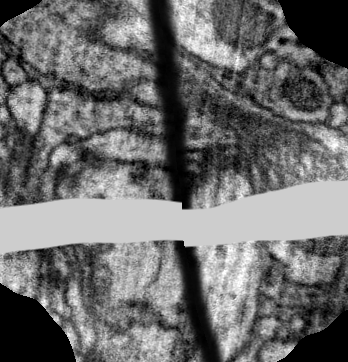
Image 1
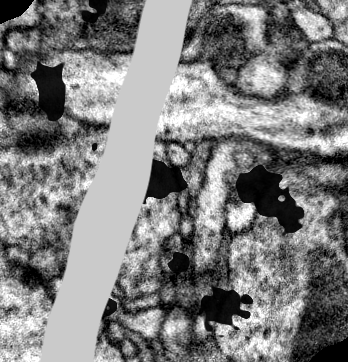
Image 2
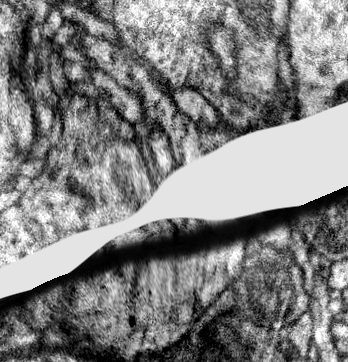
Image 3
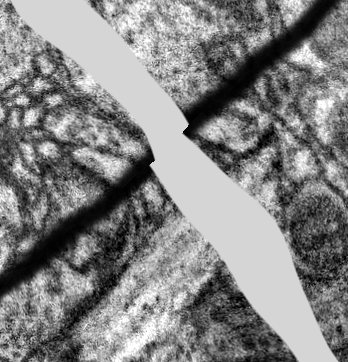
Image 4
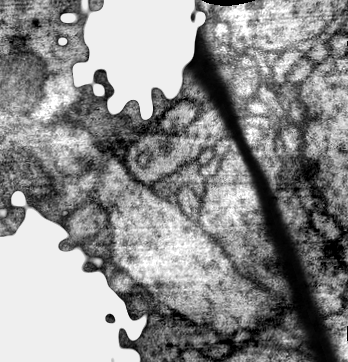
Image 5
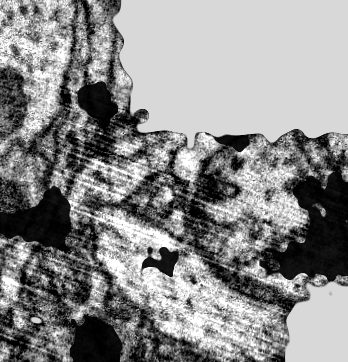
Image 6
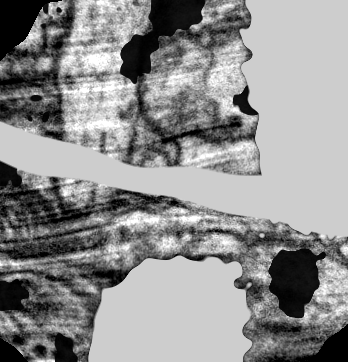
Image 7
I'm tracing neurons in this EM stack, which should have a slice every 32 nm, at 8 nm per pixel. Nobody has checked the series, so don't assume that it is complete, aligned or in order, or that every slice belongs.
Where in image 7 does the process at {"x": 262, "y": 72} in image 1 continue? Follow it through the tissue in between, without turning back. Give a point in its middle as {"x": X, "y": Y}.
{"x": 39, "y": 303}

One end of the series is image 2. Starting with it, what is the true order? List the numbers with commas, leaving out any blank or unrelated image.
2, 5, 3, 4, 6, 7, 1

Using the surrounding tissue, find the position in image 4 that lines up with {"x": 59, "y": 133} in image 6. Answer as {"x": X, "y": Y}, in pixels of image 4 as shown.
{"x": 281, "y": 74}

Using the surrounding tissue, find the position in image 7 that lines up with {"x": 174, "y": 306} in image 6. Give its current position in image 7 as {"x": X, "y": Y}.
{"x": 84, "y": 84}

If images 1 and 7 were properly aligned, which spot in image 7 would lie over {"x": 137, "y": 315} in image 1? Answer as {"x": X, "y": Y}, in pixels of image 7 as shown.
{"x": 214, "y": 36}

